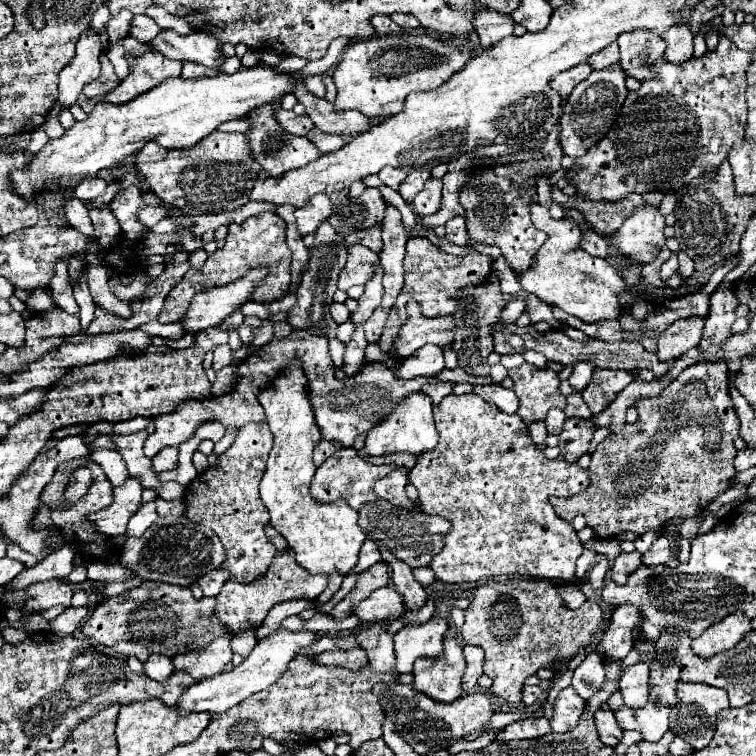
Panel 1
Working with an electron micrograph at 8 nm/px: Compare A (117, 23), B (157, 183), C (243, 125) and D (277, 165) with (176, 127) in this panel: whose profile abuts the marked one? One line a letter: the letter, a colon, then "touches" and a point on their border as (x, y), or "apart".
A: apart
B: touches (174, 148)
C: touches (230, 120)
D: touches (262, 105)

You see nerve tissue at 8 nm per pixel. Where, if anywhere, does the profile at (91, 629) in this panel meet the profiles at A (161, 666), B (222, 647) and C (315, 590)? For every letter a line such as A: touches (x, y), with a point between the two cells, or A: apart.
A: touches (158, 654)
B: touches (199, 648)
C: touches (217, 617)

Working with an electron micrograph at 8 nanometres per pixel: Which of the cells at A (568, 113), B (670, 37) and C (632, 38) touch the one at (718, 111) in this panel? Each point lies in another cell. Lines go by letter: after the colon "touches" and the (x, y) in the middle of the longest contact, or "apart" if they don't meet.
A: touches (597, 142)
B: touches (676, 63)
C: touches (653, 71)

